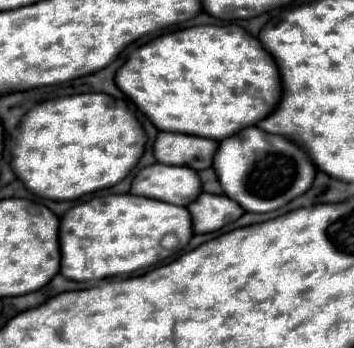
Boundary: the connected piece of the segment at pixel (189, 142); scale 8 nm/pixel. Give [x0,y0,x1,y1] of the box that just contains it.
[154,132,218,170]

